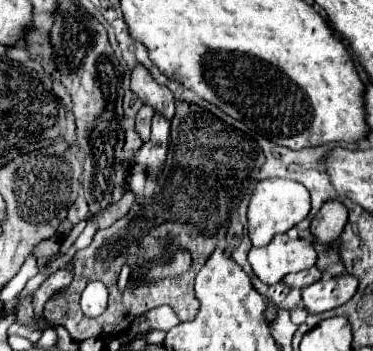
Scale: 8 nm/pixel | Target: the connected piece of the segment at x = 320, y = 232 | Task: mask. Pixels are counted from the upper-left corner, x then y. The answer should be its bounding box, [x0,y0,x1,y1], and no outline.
[311,201,347,243]

